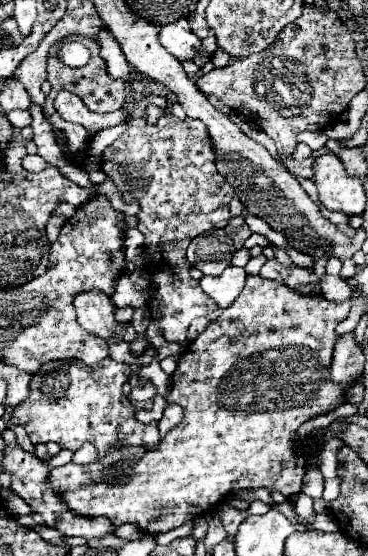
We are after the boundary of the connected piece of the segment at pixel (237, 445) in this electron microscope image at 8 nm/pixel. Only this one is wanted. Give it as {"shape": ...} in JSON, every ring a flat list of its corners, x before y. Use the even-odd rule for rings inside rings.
{"shape":[[248,276,234,304,186,346,176,374,172,374,168,400,184,408,182,422,160,440,156,450,116,446,98,462,54,468,50,474,58,478,52,480,54,490,64,494,64,502,76,514,106,516,114,526,132,522,150,534,168,532,192,516,210,512,234,490,266,488,278,490,282,496,298,494,308,464,306,444,296,438,298,428,348,400,348,384,334,384,330,378,320,380,320,368,330,368,330,356,338,342,336,324,348,316,350,306,352,298,330,302,322,294,302,294,274,280],[86,486,94,486,94,492,82,490]]}

